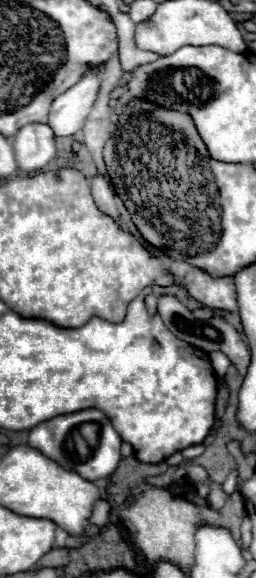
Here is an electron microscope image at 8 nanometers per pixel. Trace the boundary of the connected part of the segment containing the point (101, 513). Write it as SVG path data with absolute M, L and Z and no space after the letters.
M98 500L94 504L94 510L92 510L92 516L90 516L90 522L92 524L106 524L108 520L108 502L106 500Z

